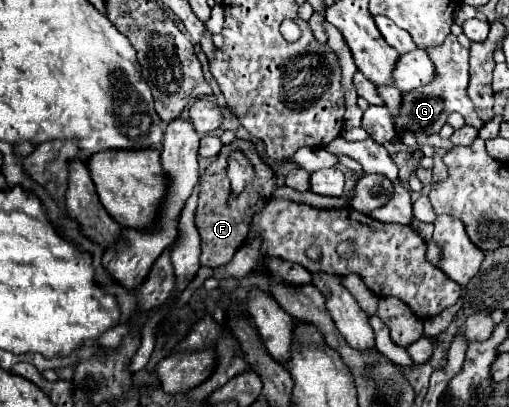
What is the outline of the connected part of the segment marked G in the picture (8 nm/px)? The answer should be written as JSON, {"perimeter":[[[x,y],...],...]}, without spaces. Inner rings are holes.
{"perimeter":[[[449,34],[443,42],[443,46],[431,48],[427,50],[429,58],[435,64],[435,70],[439,74],[439,78],[433,84],[421,86],[421,90],[413,90],[411,94],[403,96],[403,104],[399,108],[399,116],[395,118],[395,126],[403,128],[403,130],[411,130],[417,136],[429,136],[429,134],[437,134],[441,130],[441,126],[445,124],[447,116],[451,112],[459,112],[465,122],[477,130],[481,130],[485,126],[485,122],[477,116],[473,102],[467,96],[467,87],[469,84],[469,49],[463,48],[457,42],[457,36]]]}

